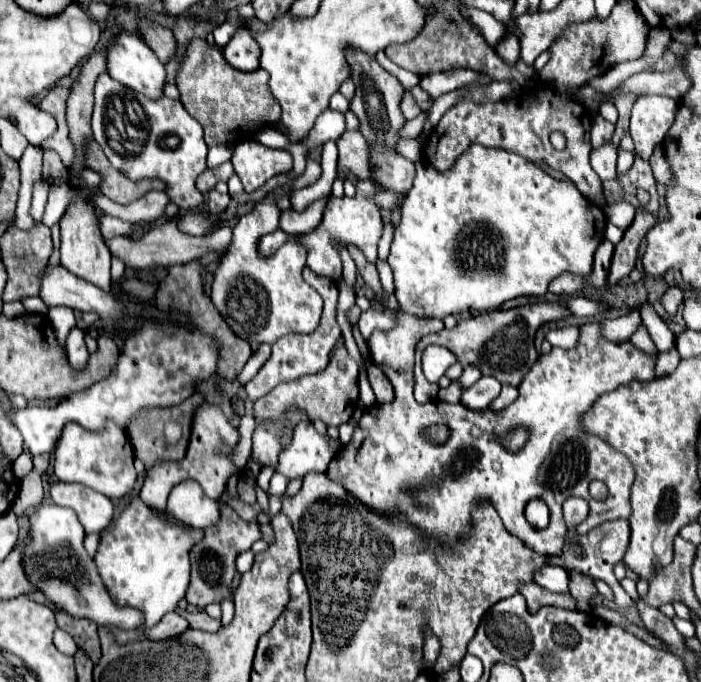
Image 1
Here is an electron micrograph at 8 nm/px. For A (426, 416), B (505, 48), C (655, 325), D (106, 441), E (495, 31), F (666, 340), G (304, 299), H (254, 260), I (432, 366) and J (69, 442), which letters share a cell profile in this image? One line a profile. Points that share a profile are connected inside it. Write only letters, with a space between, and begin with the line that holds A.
A
B
C F
D J
E
G H
I

